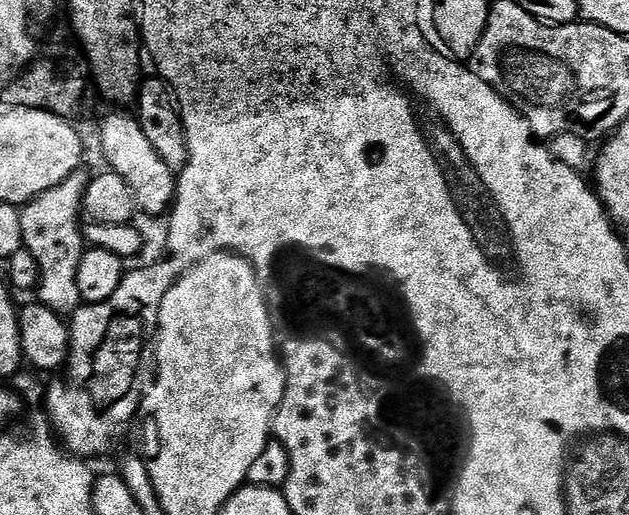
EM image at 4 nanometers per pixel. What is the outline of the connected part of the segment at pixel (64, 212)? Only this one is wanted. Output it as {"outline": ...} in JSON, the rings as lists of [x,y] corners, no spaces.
{"outline":[[[86,170],[75,171],[55,188],[41,192],[20,210],[23,246],[39,266],[38,302],[44,303],[64,317],[70,316],[83,303],[77,283],[77,269],[81,269],[81,257],[85,250],[83,198],[87,192],[89,175]]]}

